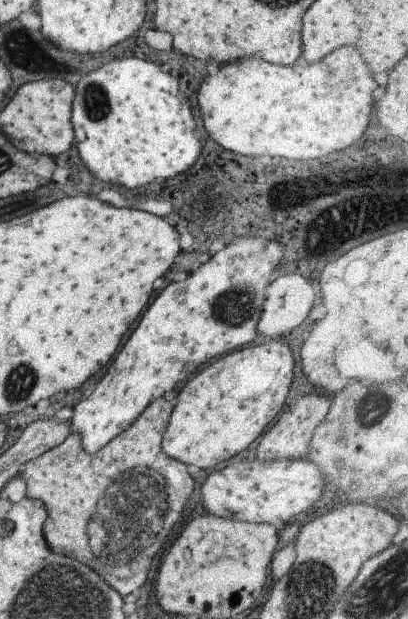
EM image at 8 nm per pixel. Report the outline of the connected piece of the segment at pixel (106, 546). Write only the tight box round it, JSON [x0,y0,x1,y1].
[19,399,193,596]

